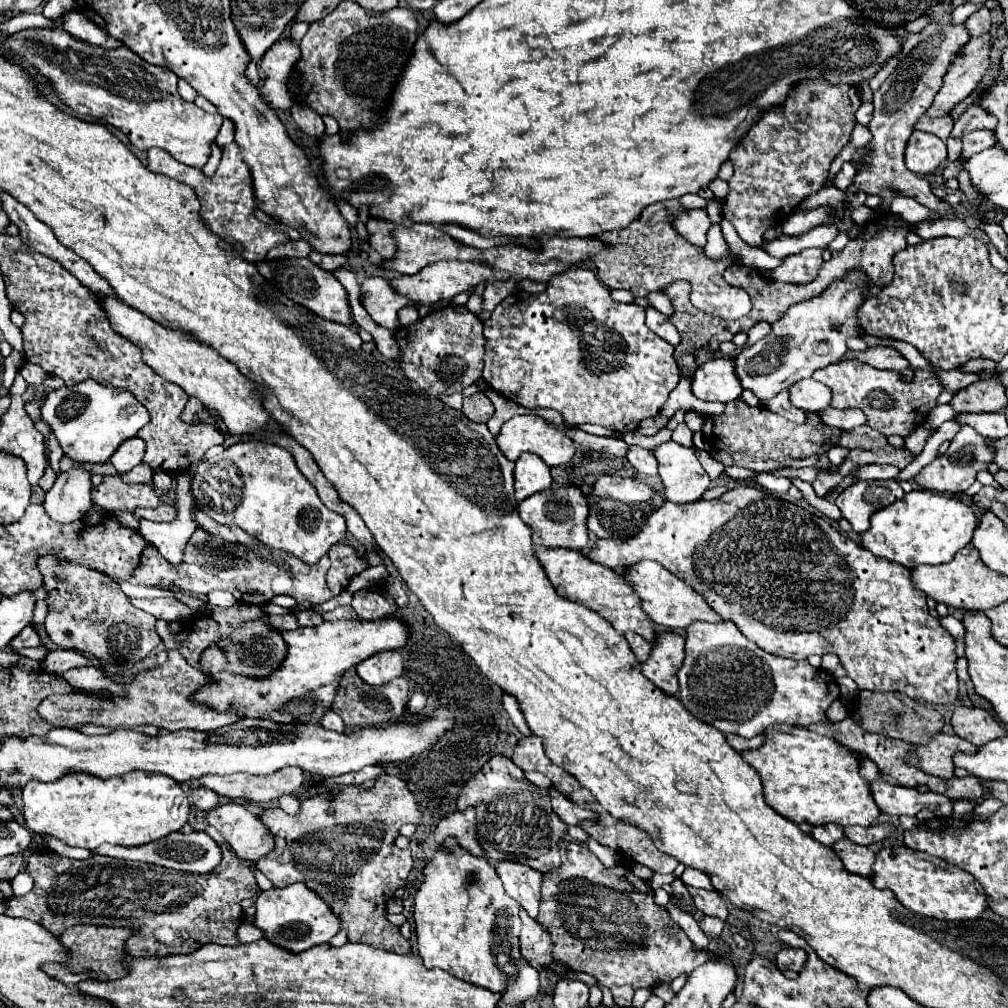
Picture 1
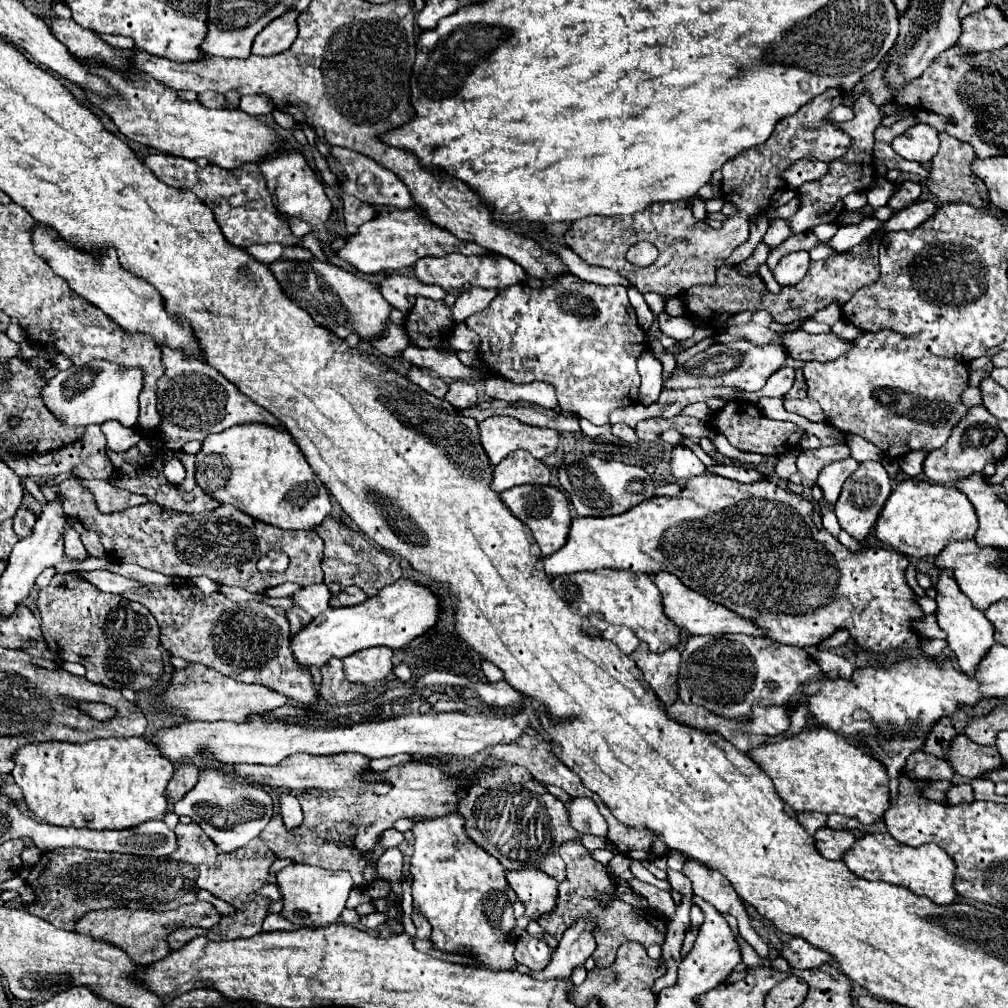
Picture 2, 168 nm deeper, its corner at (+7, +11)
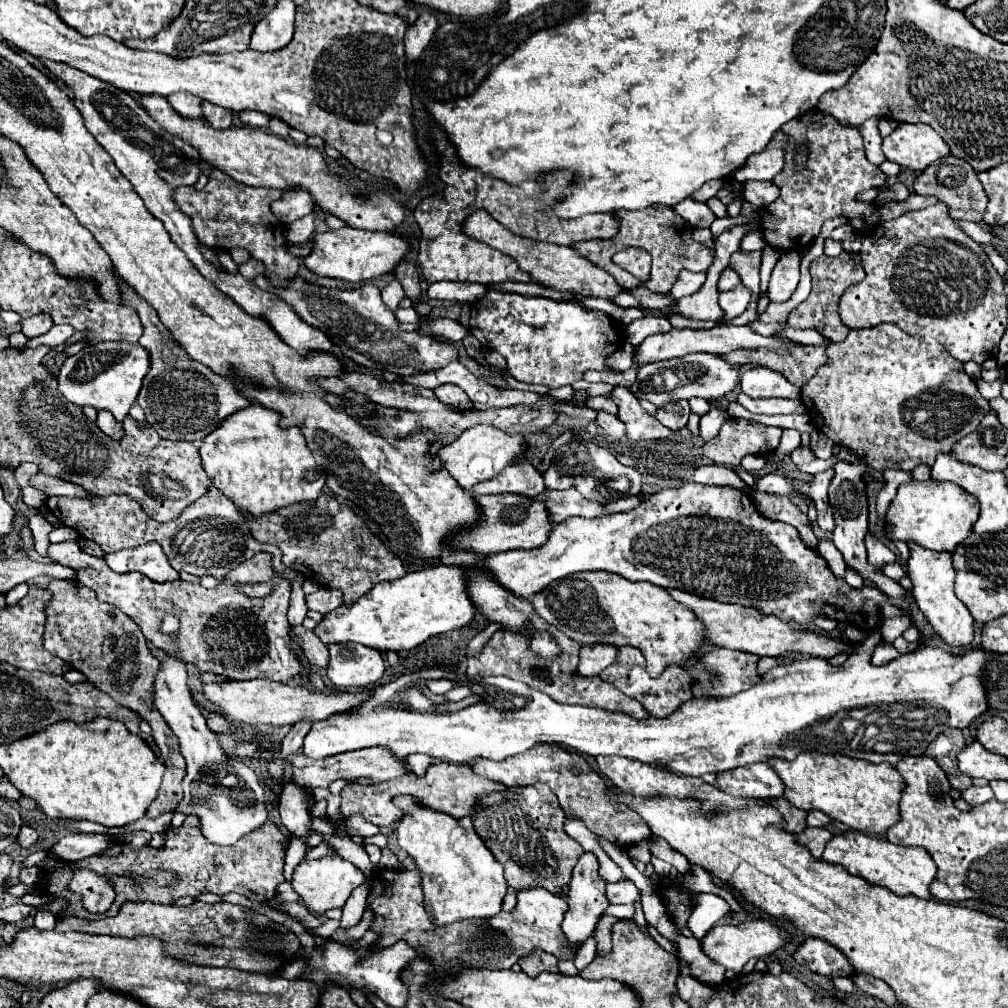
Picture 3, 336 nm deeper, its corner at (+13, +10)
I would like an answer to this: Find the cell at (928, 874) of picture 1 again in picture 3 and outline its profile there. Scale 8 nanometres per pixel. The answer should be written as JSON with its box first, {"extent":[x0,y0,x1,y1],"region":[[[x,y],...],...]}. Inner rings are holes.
{"extent":[823,831,937,899],"region":[[[845,831],[841,835],[835,835],[823,851],[823,861],[839,863],[851,875],[859,875],[873,885],[887,887],[897,895],[915,895],[921,899],[931,897],[929,887],[937,875],[937,865],[927,849],[893,845],[885,837],[871,837],[859,831]]]}

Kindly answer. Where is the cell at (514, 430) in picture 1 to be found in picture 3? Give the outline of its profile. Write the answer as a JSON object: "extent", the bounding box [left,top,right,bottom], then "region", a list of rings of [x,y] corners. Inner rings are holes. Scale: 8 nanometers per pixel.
{"extent":[435,425,527,491],"region":[[[475,425],[475,427],[467,429],[465,433],[461,433],[461,437],[457,437],[455,443],[445,445],[439,451],[439,455],[435,459],[435,469],[439,467],[439,461],[441,461],[447,467],[447,471],[459,481],[459,485],[469,491],[479,481],[493,479],[505,467],[515,465],[517,461],[521,461],[525,451],[527,451],[527,441],[525,441],[523,435],[509,435],[509,433],[505,433],[497,427]]]}

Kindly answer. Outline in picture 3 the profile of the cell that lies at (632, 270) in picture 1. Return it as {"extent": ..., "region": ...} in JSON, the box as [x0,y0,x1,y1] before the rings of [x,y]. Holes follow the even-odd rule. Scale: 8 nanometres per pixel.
{"extent":[573,205,713,293],"region":[[[653,205],[649,209],[641,209],[641,211],[617,211],[617,221],[619,221],[619,231],[615,237],[611,239],[589,239],[589,241],[577,241],[573,243],[573,249],[583,255],[585,259],[589,259],[593,265],[605,269],[611,277],[615,277],[615,281],[621,287],[637,287],[637,285],[645,285],[647,289],[651,289],[653,293],[667,293],[671,289],[671,285],[677,281],[679,273],[683,269],[699,273],[699,271],[707,271],[707,267],[711,265],[713,259],[713,249],[709,249],[703,243],[697,243],[693,239],[693,229],[689,227],[677,227],[677,217],[669,221],[669,225],[663,221],[663,211],[669,211],[667,207],[661,205]],[[631,245],[639,245],[643,249],[647,249],[653,257],[653,265],[651,265],[651,275],[647,281],[641,281],[637,277],[633,277],[631,273],[615,273],[615,263],[613,263],[613,255],[615,251],[621,251],[623,247],[631,247]]]}

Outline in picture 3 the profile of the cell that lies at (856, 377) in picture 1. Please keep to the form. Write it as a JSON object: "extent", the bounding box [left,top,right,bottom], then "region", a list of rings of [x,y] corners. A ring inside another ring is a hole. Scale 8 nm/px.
{"extent":[801,323,989,471],"region":[[[881,323],[869,329],[851,329],[845,341],[827,347],[827,363],[803,385],[801,401],[813,425],[833,443],[851,449],[865,459],[875,471],[905,469],[927,463],[931,465],[939,453],[949,453],[951,445],[977,429],[981,417],[989,413],[989,401],[977,391],[977,385],[963,371],[963,363],[949,357],[935,339],[919,339],[907,335],[897,325]]]}

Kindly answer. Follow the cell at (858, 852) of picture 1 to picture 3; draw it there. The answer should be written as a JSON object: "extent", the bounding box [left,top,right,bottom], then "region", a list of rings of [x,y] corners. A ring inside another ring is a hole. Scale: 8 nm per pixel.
{"extent":[797,827,833,859],"region":[[[807,827],[807,829],[803,829],[803,831],[797,835],[797,839],[811,851],[811,855],[813,855],[815,859],[821,859],[825,845],[833,839],[833,833],[827,831],[827,829]]]}

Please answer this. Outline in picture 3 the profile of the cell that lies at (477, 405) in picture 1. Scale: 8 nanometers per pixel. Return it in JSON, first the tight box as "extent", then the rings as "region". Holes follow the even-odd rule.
{"extent":[435,383,473,409],"region":[[[451,383],[437,387],[437,389],[435,389],[435,397],[437,397],[439,401],[443,401],[443,403],[449,403],[449,405],[459,405],[459,407],[465,407],[465,409],[471,409],[471,407],[473,407],[473,403],[471,403],[471,399],[465,395],[465,391],[459,389],[457,385],[451,385]]]}

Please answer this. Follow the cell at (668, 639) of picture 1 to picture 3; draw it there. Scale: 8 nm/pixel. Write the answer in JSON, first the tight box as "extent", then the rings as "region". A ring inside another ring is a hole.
{"extent":[599,647,693,717],"region":[[[619,647],[617,661],[613,665],[609,665],[599,677],[603,681],[615,685],[617,689],[621,689],[627,697],[637,699],[641,705],[645,705],[645,709],[653,717],[667,717],[669,713],[673,713],[675,709],[679,709],[685,701],[689,701],[693,697],[691,681],[689,681],[689,675],[687,675],[687,671],[683,667],[673,663],[659,677],[651,677],[645,671],[645,657],[643,657],[643,653],[639,649],[635,649],[635,647]]]}

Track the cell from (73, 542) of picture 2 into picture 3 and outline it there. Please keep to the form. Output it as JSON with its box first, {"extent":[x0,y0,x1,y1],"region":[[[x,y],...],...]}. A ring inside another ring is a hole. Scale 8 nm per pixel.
{"extent":[47,541,301,683],"region":[[[77,541],[49,545],[47,553],[51,561],[75,569],[79,575],[77,581],[93,589],[99,601],[125,609],[125,613],[129,613],[141,625],[147,641],[153,647],[167,655],[175,653],[183,663],[191,663],[199,671],[211,671],[215,675],[223,675],[229,681],[271,679],[279,683],[289,683],[301,673],[301,665],[289,647],[291,625],[287,621],[287,607],[291,585],[287,581],[279,581],[275,591],[261,599],[243,597],[233,589],[235,583],[271,581],[271,553],[257,553],[249,561],[243,561],[237,569],[233,569],[231,583],[223,581],[215,589],[205,589],[199,583],[187,583],[181,579],[157,583],[143,573],[115,573],[103,559],[85,553]],[[165,615],[179,619],[179,631],[175,635],[161,631]]]}

